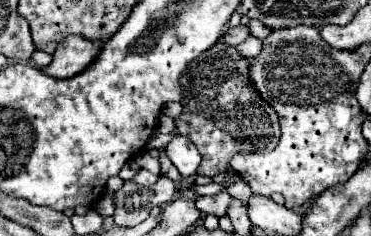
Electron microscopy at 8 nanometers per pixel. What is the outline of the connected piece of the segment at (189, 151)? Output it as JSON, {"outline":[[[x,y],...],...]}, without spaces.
{"outline":[[[177,135],[167,147],[165,147],[167,157],[171,159],[171,163],[177,167],[177,171],[181,173],[181,177],[191,177],[197,173],[197,167],[201,163],[201,155],[197,151],[197,147],[187,139]]]}

